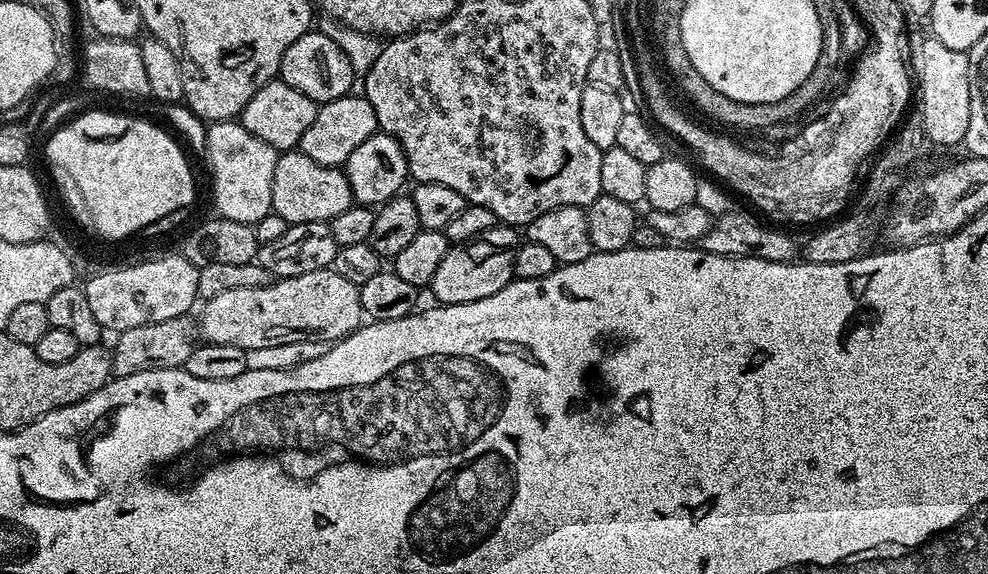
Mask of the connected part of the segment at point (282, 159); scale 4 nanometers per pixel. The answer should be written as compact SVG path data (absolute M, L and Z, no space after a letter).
M299 150L277 155L272 187L272 211L289 224L326 220L331 222L342 210L353 207L350 182L340 168L322 166Z

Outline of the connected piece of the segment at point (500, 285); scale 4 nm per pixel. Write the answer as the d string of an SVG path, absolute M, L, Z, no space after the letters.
M497 226L478 234L473 240L451 245L434 270L434 278L430 285L430 293L437 305L465 304L478 302L478 298L490 298L490 294L498 294L514 279L514 254L520 249L522 236L515 227Z

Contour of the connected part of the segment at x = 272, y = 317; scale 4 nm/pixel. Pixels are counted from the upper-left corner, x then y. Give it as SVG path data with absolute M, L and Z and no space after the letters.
M331 268L314 270L314 274L302 274L285 280L277 279L268 288L258 290L226 290L223 294L214 294L203 305L198 320L198 336L203 343L238 346L242 349L258 346L282 346L286 342L335 342L343 340L361 327L365 319L360 301L360 290L354 282L346 282Z

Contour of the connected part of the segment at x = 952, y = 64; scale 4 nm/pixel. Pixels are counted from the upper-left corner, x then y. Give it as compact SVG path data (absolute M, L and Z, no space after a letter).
M927 38L910 52L910 71L918 85L918 119L928 135L929 145L963 145L966 126L970 126L970 70L968 53L950 50L935 38Z

